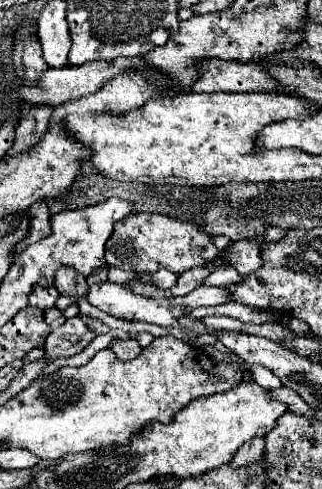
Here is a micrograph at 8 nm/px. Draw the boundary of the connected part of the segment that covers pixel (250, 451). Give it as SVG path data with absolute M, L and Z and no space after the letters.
M254 437L252 441L244 443L230 465L248 465L248 461L258 461L264 455L264 437Z

